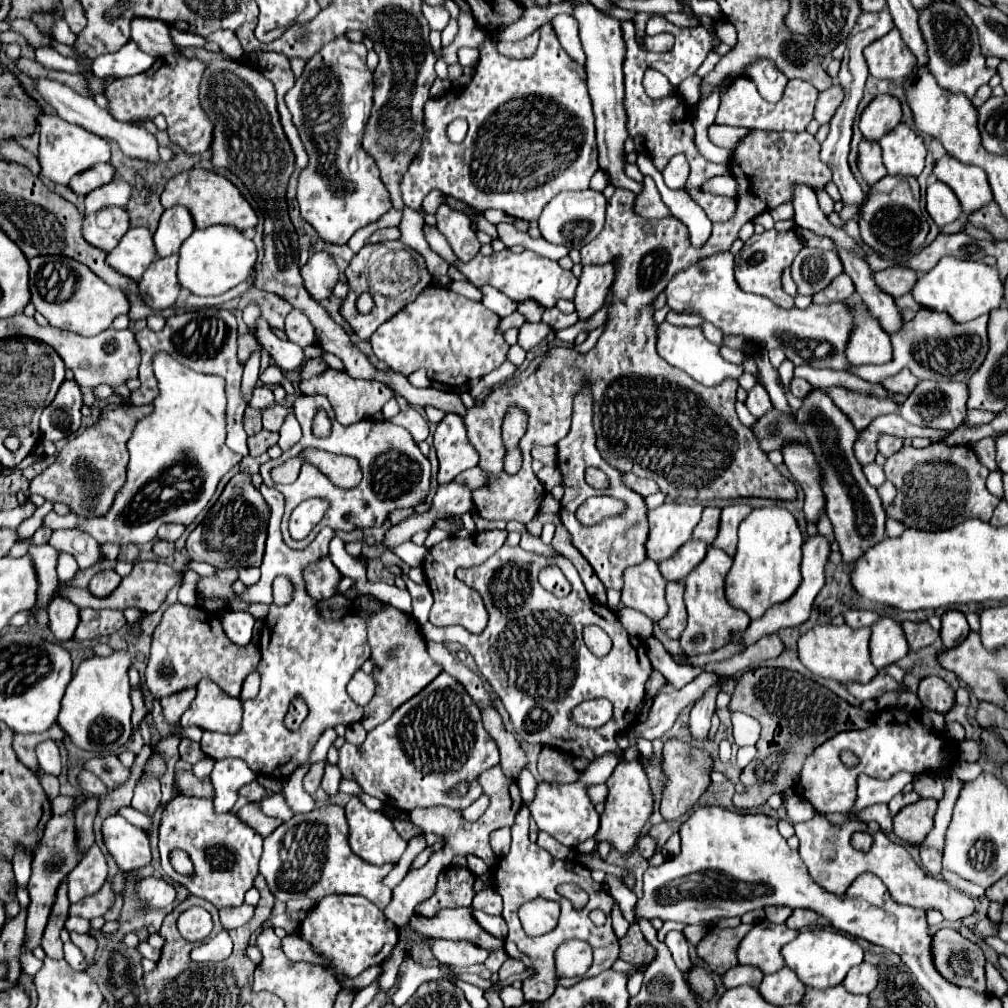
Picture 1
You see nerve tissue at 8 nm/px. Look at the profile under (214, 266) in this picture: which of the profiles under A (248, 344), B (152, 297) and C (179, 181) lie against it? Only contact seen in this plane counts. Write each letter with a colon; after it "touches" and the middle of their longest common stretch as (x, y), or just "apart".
A: apart
B: touches (177, 270)
C: touches (222, 224)

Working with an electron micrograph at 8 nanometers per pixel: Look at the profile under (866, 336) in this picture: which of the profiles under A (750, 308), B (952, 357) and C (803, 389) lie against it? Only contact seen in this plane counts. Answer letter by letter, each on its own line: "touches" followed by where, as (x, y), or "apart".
A: touches (849, 335)
B: touches (882, 363)
C: apart

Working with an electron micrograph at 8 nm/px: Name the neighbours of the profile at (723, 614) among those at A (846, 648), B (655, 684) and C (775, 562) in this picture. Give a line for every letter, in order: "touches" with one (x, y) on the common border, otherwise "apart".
A: apart
B: apart
C: touches (726, 595)

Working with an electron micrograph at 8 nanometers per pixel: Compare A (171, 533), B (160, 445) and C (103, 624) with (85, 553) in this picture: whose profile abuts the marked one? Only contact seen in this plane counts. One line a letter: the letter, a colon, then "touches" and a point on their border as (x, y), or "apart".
A: apart
B: touches (82, 530)
C: apart

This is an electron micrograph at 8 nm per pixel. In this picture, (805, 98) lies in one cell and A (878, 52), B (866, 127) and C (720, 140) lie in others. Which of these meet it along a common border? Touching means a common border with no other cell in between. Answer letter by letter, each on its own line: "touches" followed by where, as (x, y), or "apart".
A: apart
B: apart
C: touches (732, 125)

